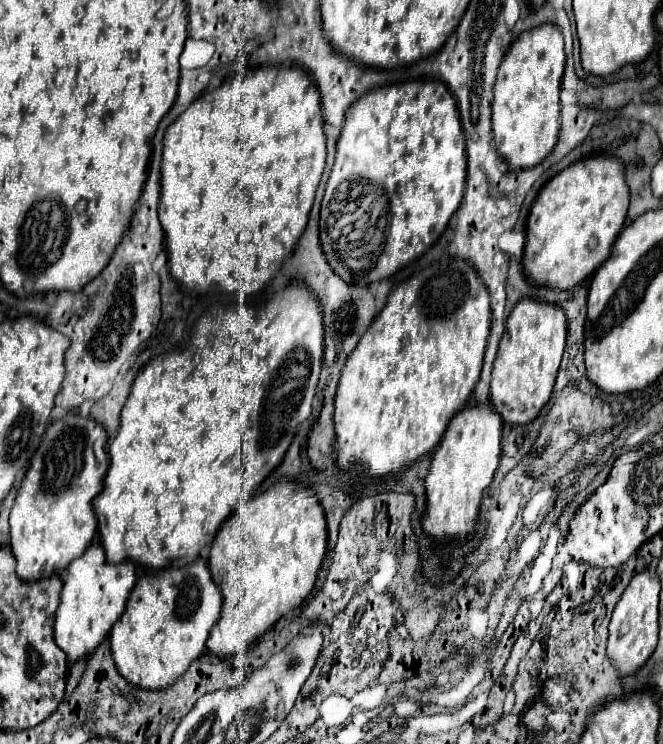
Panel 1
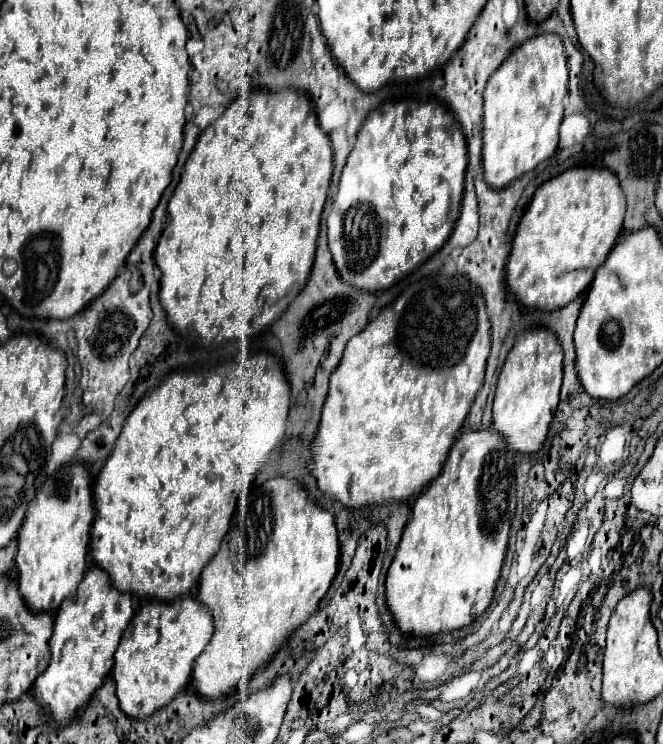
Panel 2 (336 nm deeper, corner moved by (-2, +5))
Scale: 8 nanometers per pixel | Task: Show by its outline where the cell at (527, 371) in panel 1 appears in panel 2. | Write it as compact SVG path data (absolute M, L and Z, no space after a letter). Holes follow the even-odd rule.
M529 329L517 337L517 341L515 341L511 353L507 355L507 361L499 373L497 391L495 391L495 399L493 399L493 427L495 427L495 431L499 431L505 437L507 445L513 451L535 453L545 445L549 425L551 425L553 415L559 405L561 377L563 377L563 349L551 331Z

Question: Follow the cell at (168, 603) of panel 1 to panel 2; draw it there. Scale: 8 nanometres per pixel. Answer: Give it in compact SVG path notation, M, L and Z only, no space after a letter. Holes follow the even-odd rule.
M183 597L173 603L144 601L134 617L117 647L113 679L121 709L129 717L139 719L167 705L175 693L181 693L189 685L193 663L213 635L213 619L193 597Z

